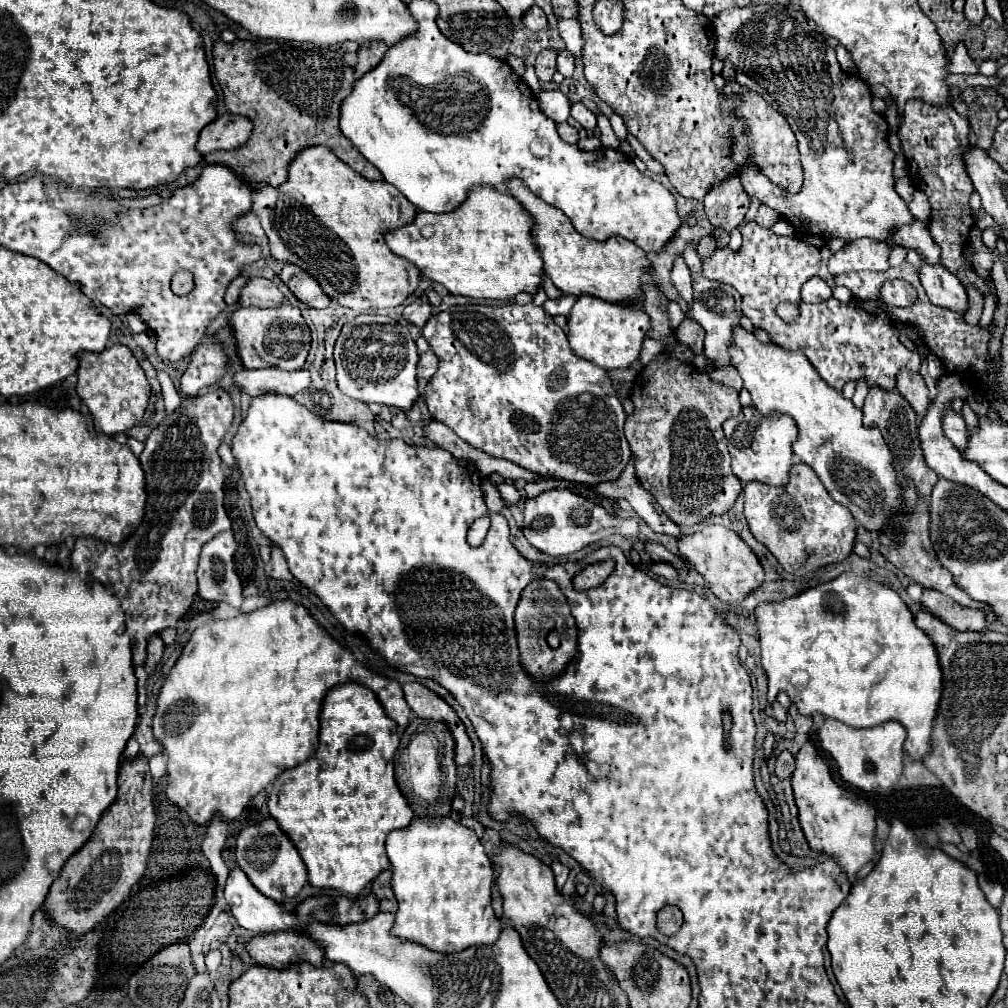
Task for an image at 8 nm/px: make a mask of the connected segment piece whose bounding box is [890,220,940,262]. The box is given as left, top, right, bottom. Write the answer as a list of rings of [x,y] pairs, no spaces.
[[[914,220],[910,224],[896,226],[892,232],[894,234],[890,236],[890,240],[894,244],[904,246],[906,250],[914,248],[926,262],[940,262],[940,250],[938,246],[934,246],[934,240],[930,238],[930,232],[926,230],[924,222]]]

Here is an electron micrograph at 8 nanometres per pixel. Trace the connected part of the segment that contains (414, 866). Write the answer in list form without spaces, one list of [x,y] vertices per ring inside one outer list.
[[[412,820],[406,828],[388,834],[386,854],[392,864],[390,886],[398,902],[392,936],[442,954],[496,942],[500,920],[490,906],[494,874],[474,830],[452,820],[440,824]]]

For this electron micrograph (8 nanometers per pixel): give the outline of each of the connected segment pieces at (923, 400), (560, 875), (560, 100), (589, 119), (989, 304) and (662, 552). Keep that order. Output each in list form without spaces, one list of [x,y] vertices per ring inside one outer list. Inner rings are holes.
[[[900,370],[898,376],[896,376],[896,390],[912,404],[912,408],[916,410],[918,416],[922,416],[926,412],[930,398],[928,398],[926,384],[924,384],[924,380],[918,372]]]
[[[552,862],[550,868],[552,868],[554,878],[556,878],[556,888],[562,890],[562,886],[564,886],[564,882],[566,882],[566,878],[568,878],[568,868],[566,868],[564,864],[560,864],[560,862]]]
[[[560,90],[540,92],[538,94],[538,104],[540,104],[540,110],[550,120],[554,120],[556,124],[566,122],[570,118],[570,102],[568,102],[568,98]]]
[[[582,102],[572,104],[572,118],[576,122],[580,122],[586,130],[594,130],[596,128],[596,116]]]
[[[992,296],[990,298],[984,298],[984,308],[981,315],[979,324],[980,326],[988,326],[991,323],[994,315],[994,302],[992,302]]]
[[[646,540],[646,552],[650,554],[650,558],[652,558],[654,562],[668,562],[668,564],[674,564],[674,566],[676,566],[678,570],[682,570],[682,572],[688,572],[688,570],[690,570],[690,566],[688,566],[686,560],[682,560],[682,558],[676,556],[676,554],[672,554],[672,552],[666,550],[662,544],[656,544],[656,542]]]

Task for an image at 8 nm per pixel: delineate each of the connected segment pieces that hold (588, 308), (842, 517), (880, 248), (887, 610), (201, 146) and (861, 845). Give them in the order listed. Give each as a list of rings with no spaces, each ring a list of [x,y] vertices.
[[[582,294],[576,300],[576,306],[570,310],[568,316],[568,342],[576,356],[590,360],[592,364],[612,370],[612,368],[626,368],[634,360],[638,360],[640,348],[644,338],[648,336],[648,330],[652,328],[650,316],[640,306],[628,306],[628,304],[614,304],[606,302],[602,298],[594,298],[588,294]]]
[[[794,464],[786,486],[766,486],[748,482],[744,486],[744,516],[754,538],[768,546],[782,568],[794,576],[808,576],[820,566],[842,562],[856,542],[856,520],[838,502],[826,494],[814,470],[806,464]]]
[[[858,238],[848,242],[840,252],[832,254],[828,262],[830,274],[842,274],[852,270],[888,270],[890,262],[890,244],[884,240]]]
[[[844,572],[838,578],[818,584],[814,588],[804,590],[802,594],[790,596],[782,602],[766,602],[766,604],[758,604],[756,606],[756,628],[758,628],[758,640],[760,640],[760,664],[766,670],[768,678],[770,678],[770,688],[768,688],[767,701],[769,704],[775,701],[778,692],[786,692],[790,696],[790,700],[796,704],[796,708],[800,710],[800,714],[804,716],[812,716],[814,712],[820,712],[824,716],[836,718],[844,724],[850,724],[854,728],[868,728],[868,726],[876,726],[882,724],[886,720],[898,720],[900,724],[904,724],[904,728],[908,730],[906,736],[906,746],[904,750],[914,758],[914,760],[922,760],[922,756],[930,750],[928,742],[930,742],[930,730],[932,730],[932,720],[938,708],[938,698],[942,694],[942,674],[940,674],[940,666],[938,666],[938,656],[934,654],[934,644],[930,642],[930,638],[926,638],[926,634],[922,634],[922,630],[914,624],[914,616],[908,610],[908,606],[902,602],[902,598],[888,586],[882,586],[866,576],[858,576],[854,572]]]
[[[222,114],[214,118],[202,132],[196,150],[206,156],[212,150],[234,150],[242,146],[252,132],[252,124],[244,116]]]
[[[806,742],[796,754],[792,788],[798,804],[798,818],[810,848],[836,856],[842,870],[848,874],[850,880],[854,880],[860,868],[874,856],[876,810],[864,798],[848,798],[848,792],[832,780],[828,764],[816,750],[814,742]]]

